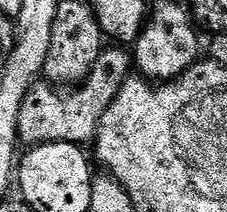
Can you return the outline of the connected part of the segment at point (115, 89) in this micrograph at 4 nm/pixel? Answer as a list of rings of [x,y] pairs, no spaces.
[[[110,47],[103,48],[102,54],[96,59],[96,63],[92,67],[89,77],[85,81],[81,82],[77,87],[62,87],[45,80],[39,79],[34,82],[33,85],[28,87],[28,95],[24,95],[24,103],[20,103],[20,113],[18,115],[18,140],[23,146],[33,147],[36,145],[47,145],[48,143],[72,143],[73,145],[85,146],[87,143],[93,142],[94,138],[98,134],[98,124],[100,119],[104,115],[104,111],[108,109],[112,103],[112,99],[116,99],[116,95],[120,91],[120,87],[126,82],[127,77],[131,76],[132,73],[132,57],[125,48],[114,47],[118,49],[110,49]]]

